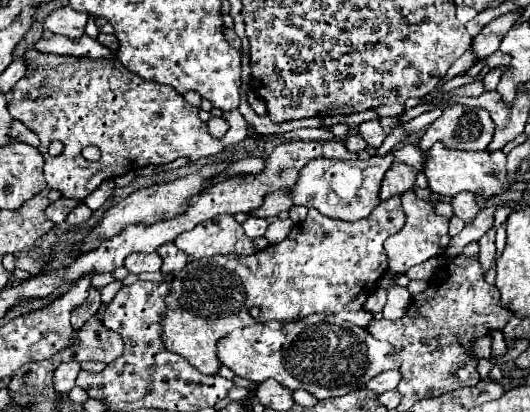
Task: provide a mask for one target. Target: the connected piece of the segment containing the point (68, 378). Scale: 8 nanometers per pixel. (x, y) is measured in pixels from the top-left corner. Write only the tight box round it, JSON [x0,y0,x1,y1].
[53,362,81,392]

